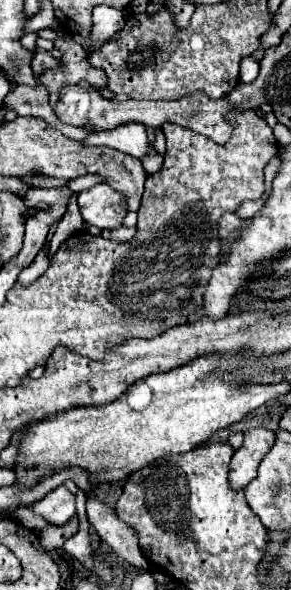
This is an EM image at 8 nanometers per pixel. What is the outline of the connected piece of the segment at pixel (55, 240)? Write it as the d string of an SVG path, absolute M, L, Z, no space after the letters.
M73 194L73 196L69 198L67 212L65 212L63 218L59 220L57 230L55 230L53 238L51 238L51 256L53 256L55 248L59 248L59 244L61 244L67 236L71 236L71 234L75 234L75 232L79 232L79 230L83 230L83 228L85 228L85 222L83 222L83 218L81 218L81 214L79 214L79 208L77 208L77 196Z

